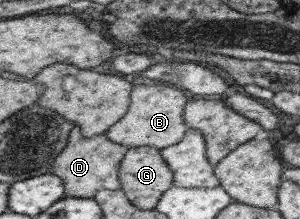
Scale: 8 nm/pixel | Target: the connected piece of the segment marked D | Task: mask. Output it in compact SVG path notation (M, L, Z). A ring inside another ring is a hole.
M73 126L67 136L65 147L55 156L49 173L62 181L63 195L67 197L91 198L99 189L120 189L118 180L118 163L127 151L123 145L115 145L103 137L103 133L83 137L80 129ZM91 139L91 141L89 141Z

